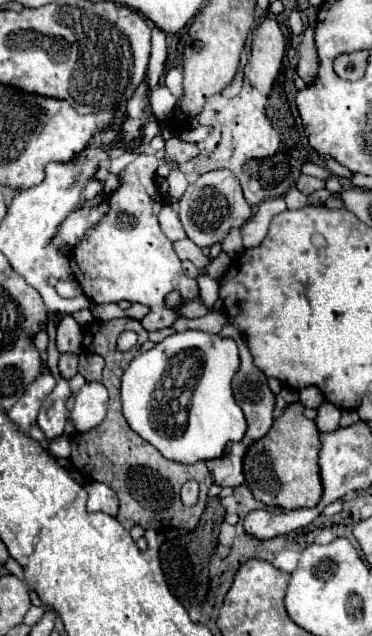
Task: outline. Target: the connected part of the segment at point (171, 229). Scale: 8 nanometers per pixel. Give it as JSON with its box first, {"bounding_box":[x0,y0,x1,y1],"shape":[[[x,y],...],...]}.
{"bounding_box":[159,206,185,240],"shape":[[[163,206],[161,212],[159,212],[159,224],[161,224],[161,230],[163,234],[169,238],[169,240],[177,240],[177,238],[183,238],[185,236],[185,230],[181,226],[181,220],[179,220],[179,214],[173,206]]]}

